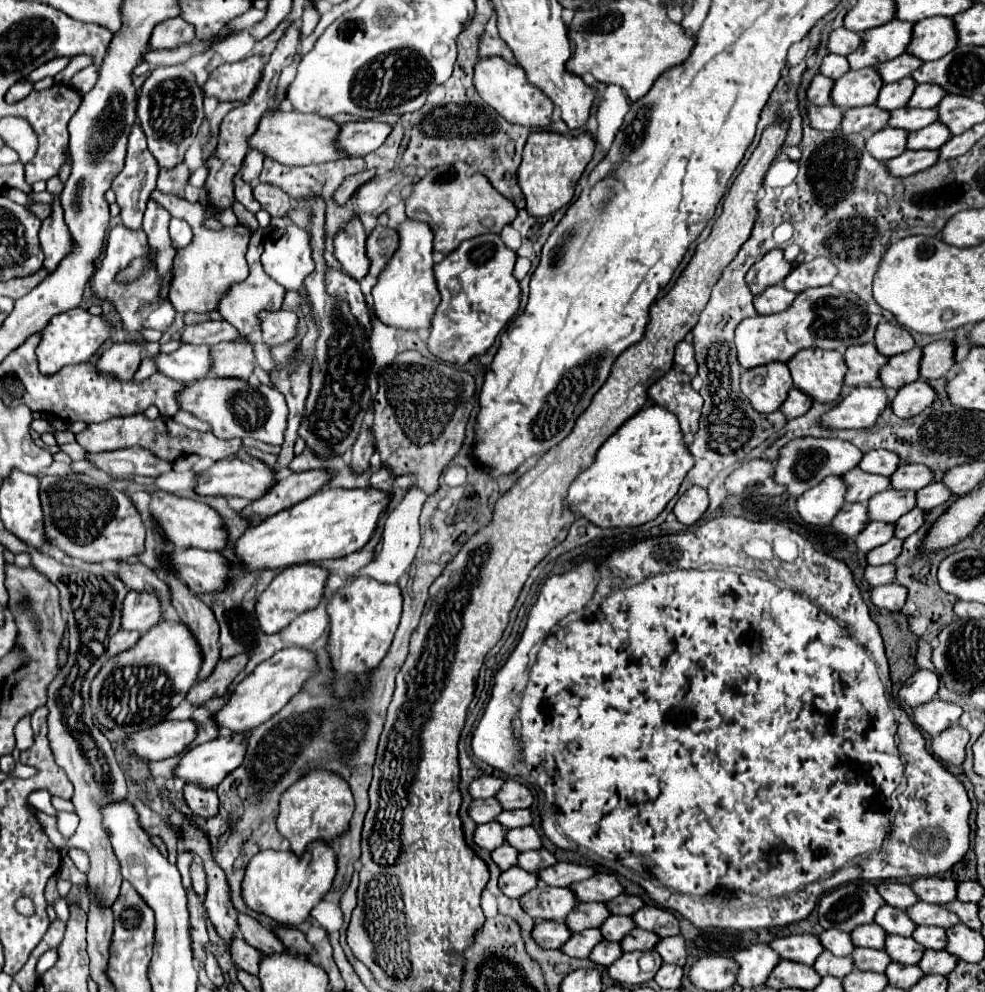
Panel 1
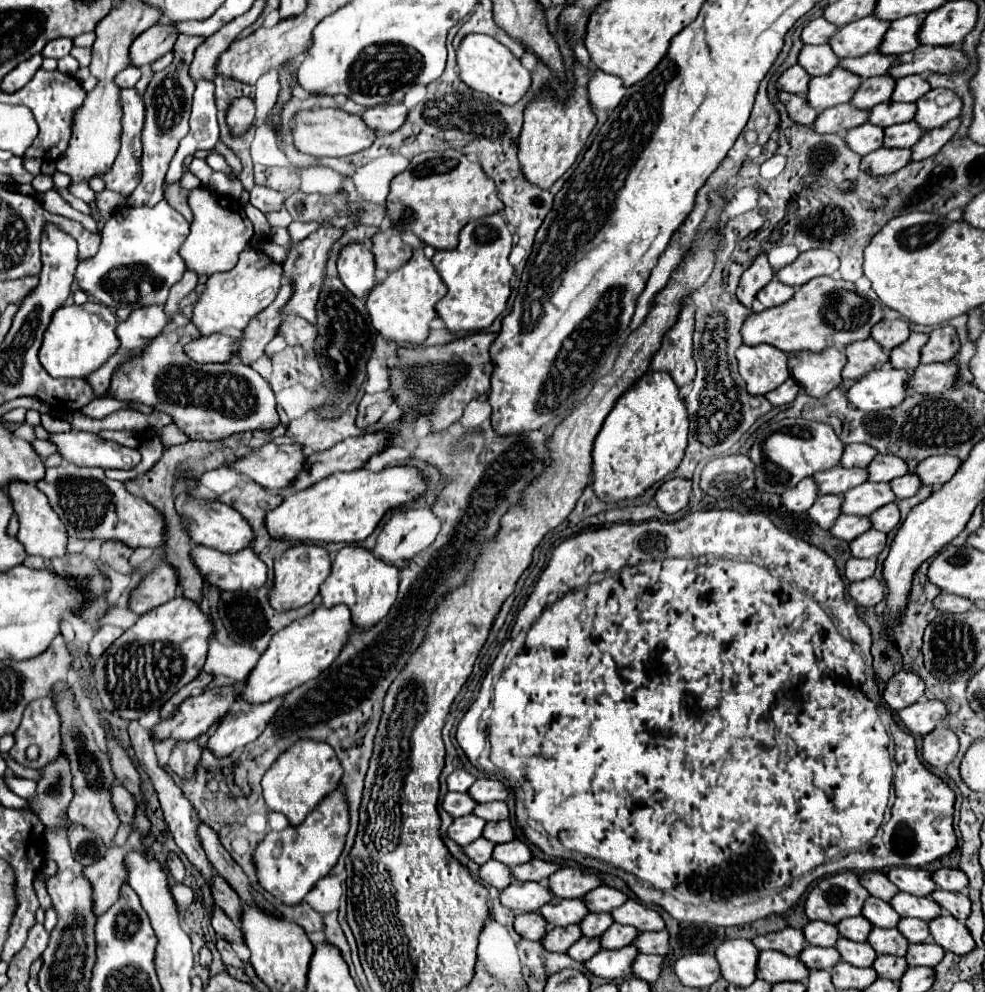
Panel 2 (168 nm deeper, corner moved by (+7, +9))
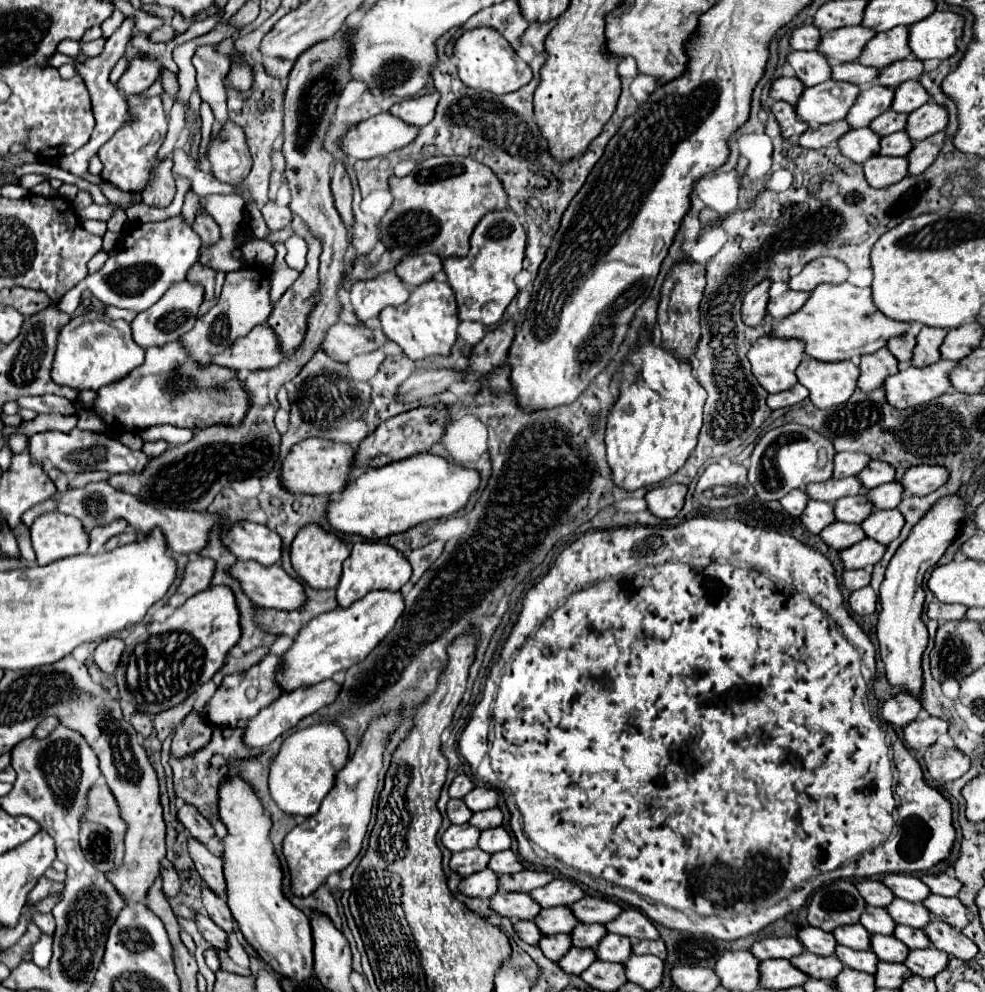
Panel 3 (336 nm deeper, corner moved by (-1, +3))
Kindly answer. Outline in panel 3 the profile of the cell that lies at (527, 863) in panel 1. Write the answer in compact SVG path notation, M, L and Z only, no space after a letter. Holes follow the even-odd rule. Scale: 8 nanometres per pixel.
M503 850L503 852L497 852L491 856L491 862L489 862L489 868L497 874L513 874L513 872L521 872L523 870L523 864L521 860L513 854L513 850Z

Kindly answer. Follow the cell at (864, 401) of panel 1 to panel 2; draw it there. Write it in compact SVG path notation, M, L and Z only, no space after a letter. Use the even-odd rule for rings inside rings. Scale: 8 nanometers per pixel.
M897 368L871 370L849 388L847 398L855 408L865 412L893 408L907 398L909 376L911 372Z

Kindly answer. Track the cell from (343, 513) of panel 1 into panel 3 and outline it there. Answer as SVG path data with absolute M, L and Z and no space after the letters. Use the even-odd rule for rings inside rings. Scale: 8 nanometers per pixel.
M435 454L409 456L409 460L401 460L401 464L387 464L377 472L363 472L355 480L349 480L327 504L325 516L335 532L381 540L405 532L419 522L459 512L477 486L479 474L475 470L451 464Z

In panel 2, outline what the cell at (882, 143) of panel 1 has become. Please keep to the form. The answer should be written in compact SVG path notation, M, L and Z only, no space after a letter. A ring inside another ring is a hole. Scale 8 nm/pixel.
M865 122L845 134L845 144L859 156L865 156L883 146L883 128Z

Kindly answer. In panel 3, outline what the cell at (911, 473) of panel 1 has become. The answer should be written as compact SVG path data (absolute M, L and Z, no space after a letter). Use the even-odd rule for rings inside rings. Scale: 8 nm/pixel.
M871 460L869 466L859 474L859 480L867 490L895 480L895 468L883 460Z

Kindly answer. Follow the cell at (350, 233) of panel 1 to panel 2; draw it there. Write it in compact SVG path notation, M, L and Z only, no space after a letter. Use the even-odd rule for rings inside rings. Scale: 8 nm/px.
M349 244L341 250L339 260L337 260L337 270L341 282L347 286L351 294L357 298L363 298L377 286L375 278L375 260L373 254L367 250L365 244Z

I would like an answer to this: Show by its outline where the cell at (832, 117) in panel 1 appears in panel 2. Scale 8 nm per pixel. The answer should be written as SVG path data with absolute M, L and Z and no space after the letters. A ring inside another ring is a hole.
M779 92L781 94L781 100L787 108L787 114L789 118L793 118L793 122L797 124L803 124L803 126L811 126L817 118L817 110L809 108L809 104L805 102L803 96L795 96L795 94L787 94L785 92Z

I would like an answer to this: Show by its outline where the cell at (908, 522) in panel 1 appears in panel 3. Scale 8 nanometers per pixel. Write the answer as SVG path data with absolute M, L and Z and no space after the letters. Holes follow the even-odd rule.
M875 510L867 520L863 520L861 528L865 534L881 544L889 544L895 540L905 524L905 518L899 510Z

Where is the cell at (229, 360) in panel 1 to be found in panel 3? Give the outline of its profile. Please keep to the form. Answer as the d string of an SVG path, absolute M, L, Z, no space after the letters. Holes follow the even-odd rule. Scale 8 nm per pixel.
M299 216L293 218L291 228L293 228L295 234L299 234L299 236L303 236L303 238L307 240L309 252L307 252L307 266L305 266L305 270L301 272L301 276L297 278L297 282L281 296L281 300L275 304L275 308L273 308L273 312L271 312L269 320L267 320L269 328L273 328L273 332L277 334L279 350L281 350L281 352L291 352L291 350L295 350L295 348L301 344L303 334L305 334L305 328L307 328L307 314L311 312L313 304L315 304L317 298L319 298L319 296L317 296L317 284L319 284L317 270L319 270L319 256L321 256L321 248L323 248L323 246L321 246L321 240L309 232L309 228L305 226L305 222L303 222Z

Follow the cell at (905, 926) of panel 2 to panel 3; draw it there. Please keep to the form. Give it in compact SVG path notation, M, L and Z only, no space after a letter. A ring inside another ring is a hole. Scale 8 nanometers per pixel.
M897 926L895 928L895 936L911 950L915 948L929 948L931 942L925 934L925 930L919 930L919 928L909 928L909 926Z

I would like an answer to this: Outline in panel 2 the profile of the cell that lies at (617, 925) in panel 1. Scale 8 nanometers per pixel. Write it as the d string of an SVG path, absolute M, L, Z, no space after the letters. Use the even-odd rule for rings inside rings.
M587 914L581 922L581 934L587 938L599 938L609 926L613 924L613 918L609 914Z

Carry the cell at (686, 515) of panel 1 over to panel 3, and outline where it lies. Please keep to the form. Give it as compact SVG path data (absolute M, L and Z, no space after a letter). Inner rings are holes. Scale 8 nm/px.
M671 484L671 486L659 486L647 492L645 500L649 504L649 512L659 518L675 518L683 504L685 504L687 486L683 484Z

